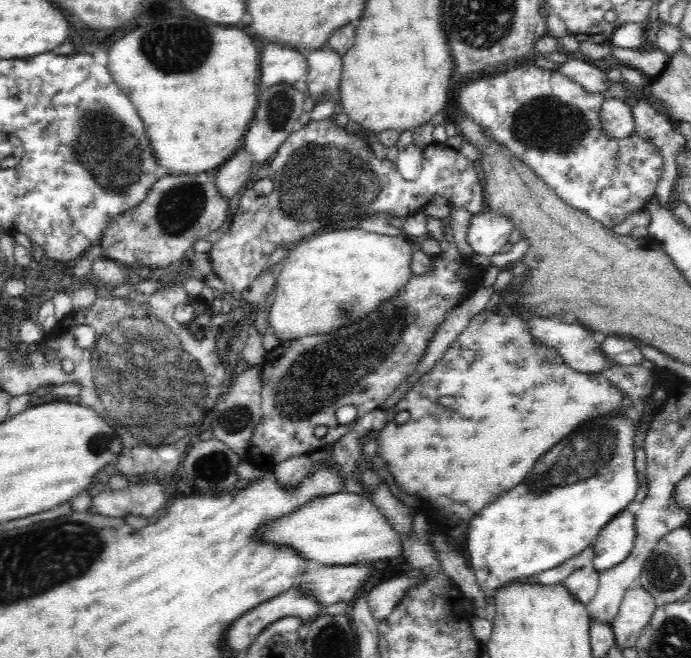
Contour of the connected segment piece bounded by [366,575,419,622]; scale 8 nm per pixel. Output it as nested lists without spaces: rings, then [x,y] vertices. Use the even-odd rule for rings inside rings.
[[[404,575],[384,581],[366,593],[369,608],[375,620],[378,622],[390,615],[396,608],[396,604],[400,603],[407,588],[415,586],[416,583],[419,583],[419,577],[417,580],[412,580]]]

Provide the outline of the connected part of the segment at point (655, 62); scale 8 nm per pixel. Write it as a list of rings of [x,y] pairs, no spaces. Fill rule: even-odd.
[[[613,46],[609,54],[614,54],[619,60],[619,63],[626,63],[630,67],[634,67],[640,72],[643,72],[649,79],[662,74],[666,70],[666,66],[668,66],[670,60],[670,57],[660,49],[646,53],[641,49],[632,50]]]

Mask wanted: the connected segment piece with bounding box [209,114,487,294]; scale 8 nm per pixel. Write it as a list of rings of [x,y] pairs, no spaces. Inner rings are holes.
[[[334,115],[322,120],[312,119],[299,130],[292,131],[270,160],[255,170],[248,179],[237,213],[230,221],[228,231],[211,246],[209,251],[211,268],[216,276],[225,282],[228,294],[241,292],[252,284],[258,274],[264,271],[270,254],[281,244],[302,241],[314,236],[322,220],[324,224],[340,224],[346,218],[358,216],[358,220],[362,220],[370,214],[382,212],[383,215],[389,215],[392,221],[398,223],[408,216],[418,214],[434,198],[443,198],[447,200],[450,209],[461,208],[470,216],[476,216],[487,209],[483,181],[476,174],[474,161],[468,160],[459,149],[454,149],[446,143],[436,143],[423,148],[420,174],[413,181],[407,181],[401,176],[397,163],[392,163],[388,157],[382,159],[376,157],[368,141],[338,125]],[[263,178],[268,178],[272,182],[273,190],[269,194],[258,195],[254,191],[254,184]]]

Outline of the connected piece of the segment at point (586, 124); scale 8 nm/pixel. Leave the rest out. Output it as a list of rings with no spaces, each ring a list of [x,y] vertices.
[[[529,62],[512,66],[504,75],[484,76],[458,83],[452,91],[469,119],[482,129],[487,140],[499,144],[542,179],[569,207],[603,224],[606,228],[624,222],[632,214],[647,210],[654,201],[658,180],[662,178],[662,149],[635,131],[624,138],[606,135],[600,112],[606,95],[588,92],[582,85]]]

